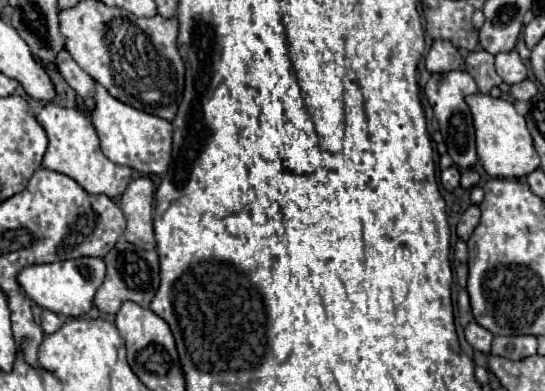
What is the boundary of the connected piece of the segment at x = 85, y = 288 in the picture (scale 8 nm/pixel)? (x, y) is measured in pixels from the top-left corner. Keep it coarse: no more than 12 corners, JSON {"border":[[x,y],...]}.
{"border":[[98,257],[28,265],[20,289],[64,317],[90,311],[106,265]]}

